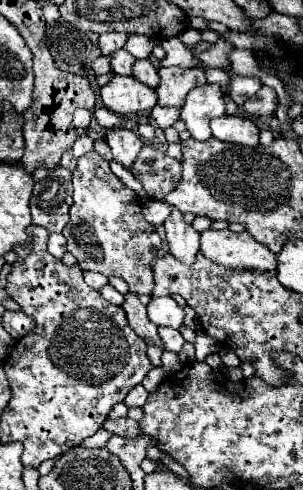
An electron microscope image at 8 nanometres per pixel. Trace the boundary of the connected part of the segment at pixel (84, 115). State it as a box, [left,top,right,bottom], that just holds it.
[74,109,92,129]

